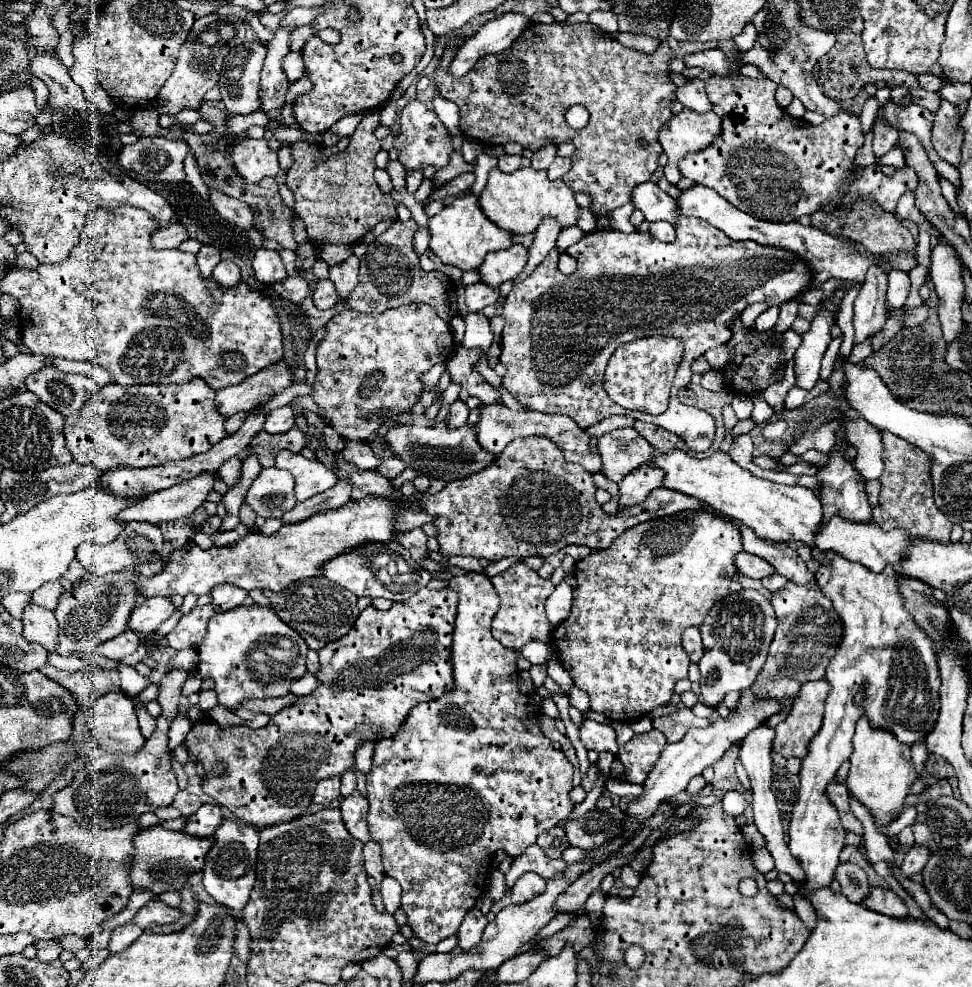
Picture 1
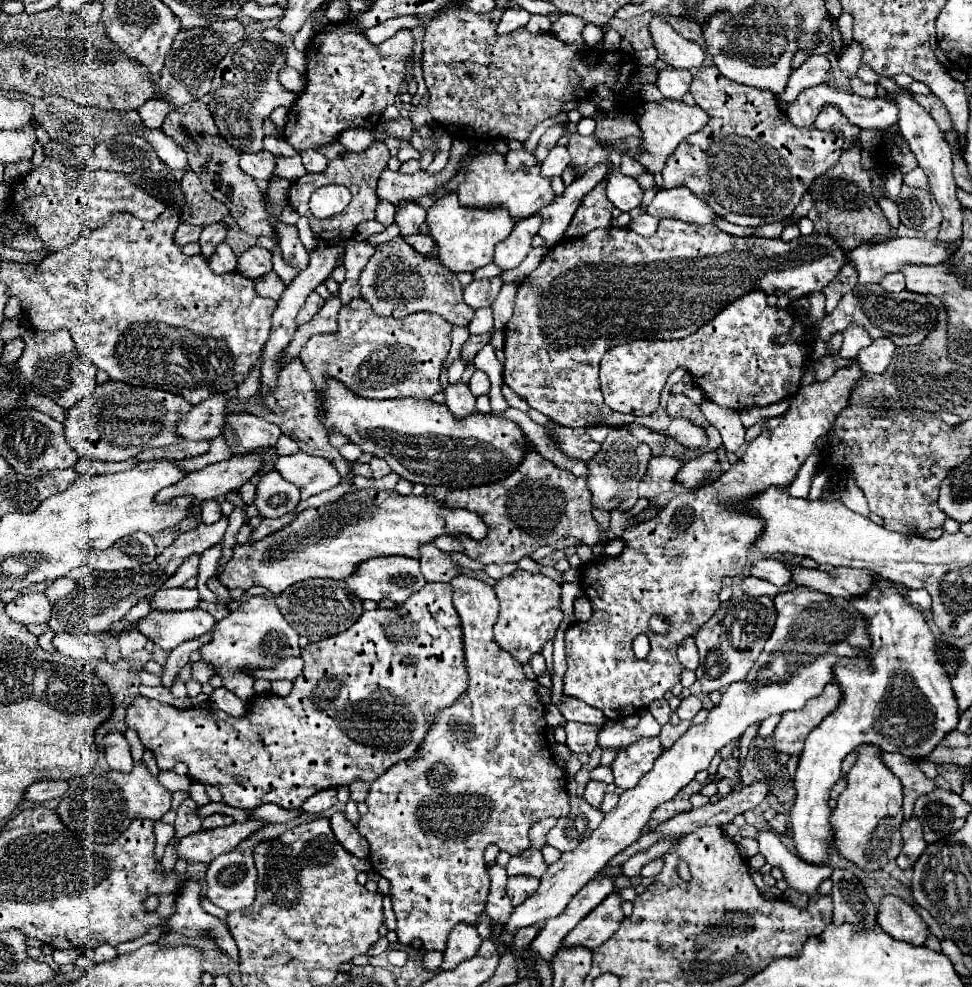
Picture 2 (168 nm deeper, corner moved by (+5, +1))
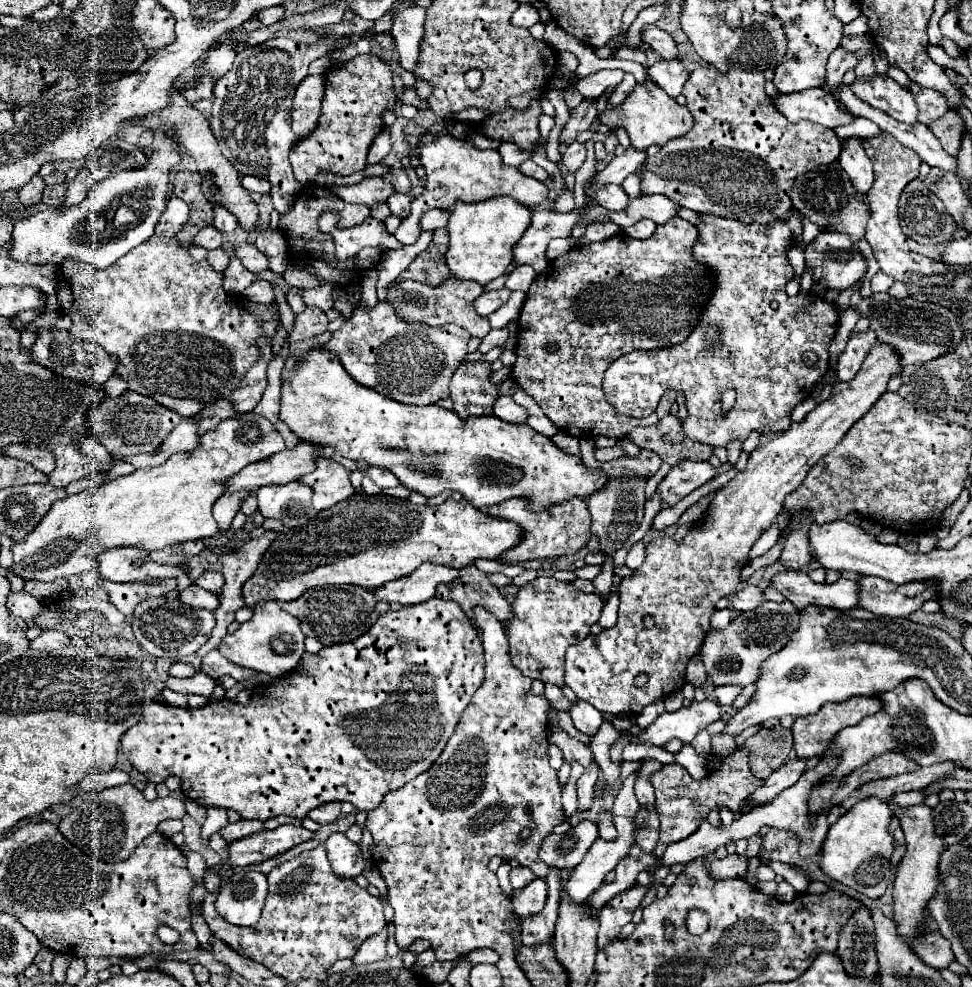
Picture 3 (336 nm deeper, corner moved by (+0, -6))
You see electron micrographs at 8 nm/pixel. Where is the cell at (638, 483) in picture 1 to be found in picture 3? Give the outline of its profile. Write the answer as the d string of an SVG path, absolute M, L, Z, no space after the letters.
M681 461L681 463L677 463L677 465L667 473L667 477L659 483L659 487L657 487L663 505L667 505L667 507L677 505L677 503L679 503L683 497L687 497L693 489L701 487L703 483L707 483L709 479L713 479L717 473L723 473L723 471L727 471L729 467L731 467L731 465L725 463L725 465L721 465L719 469L713 469L707 461L701 461L701 463Z

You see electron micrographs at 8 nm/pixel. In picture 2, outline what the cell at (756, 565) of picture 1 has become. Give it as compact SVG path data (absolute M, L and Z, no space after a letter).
M764 558L764 560L754 562L750 572L752 572L752 576L768 580L768 582L772 582L776 586L784 586L784 584L788 584L792 580L790 566L786 562L774 560L774 558Z

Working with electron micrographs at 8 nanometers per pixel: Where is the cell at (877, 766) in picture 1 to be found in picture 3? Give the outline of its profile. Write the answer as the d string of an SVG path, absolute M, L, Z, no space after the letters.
M875 797L861 799L853 809L841 815L837 823L829 827L829 833L823 841L821 869L825 871L825 875L849 885L851 889L867 897L881 897L893 879L889 861L895 847L893 835L889 835L891 819L893 813L889 805L883 799Z

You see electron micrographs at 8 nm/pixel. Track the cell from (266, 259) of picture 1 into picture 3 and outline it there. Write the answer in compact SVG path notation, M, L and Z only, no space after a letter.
M235 243L233 247L237 251L237 257L251 273L263 273L269 269L269 259L253 243Z

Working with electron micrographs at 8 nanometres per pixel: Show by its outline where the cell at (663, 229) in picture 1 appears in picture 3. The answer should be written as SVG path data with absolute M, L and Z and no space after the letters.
M641 219L639 223L627 227L625 233L627 233L629 237L633 237L633 239L649 239L649 235L653 235L655 229L657 229L657 225L655 225L653 221L649 221L649 219Z

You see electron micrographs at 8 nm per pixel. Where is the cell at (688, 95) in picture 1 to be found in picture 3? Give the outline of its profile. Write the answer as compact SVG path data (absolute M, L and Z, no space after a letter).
M657 61L647 69L649 79L663 89L669 97L677 97L689 79L689 73L681 61Z

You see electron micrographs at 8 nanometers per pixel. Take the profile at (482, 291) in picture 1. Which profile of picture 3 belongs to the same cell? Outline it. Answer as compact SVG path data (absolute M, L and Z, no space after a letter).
M499 289L499 291L487 291L483 295L479 295L479 299L473 303L475 311L481 315L481 317L487 317L491 315L493 311L497 311L507 299L509 299L511 291L509 289Z

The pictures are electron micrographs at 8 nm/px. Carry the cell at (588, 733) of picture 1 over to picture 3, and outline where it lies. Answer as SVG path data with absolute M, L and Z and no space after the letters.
M693 701L689 709L679 709L675 713L663 713L655 723L651 723L643 733L633 735L633 741L639 743L653 743L657 747L663 747L673 737L689 743L697 731L705 729L711 721L717 721L723 713L723 707L715 701Z

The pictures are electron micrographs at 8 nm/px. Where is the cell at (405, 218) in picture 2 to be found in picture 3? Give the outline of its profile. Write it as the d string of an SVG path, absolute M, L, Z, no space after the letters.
M395 193L395 195L389 197L387 205L389 205L389 209L391 209L391 213L393 213L395 217L405 219L405 217L411 213L411 199L409 199L407 195L399 195L399 193Z

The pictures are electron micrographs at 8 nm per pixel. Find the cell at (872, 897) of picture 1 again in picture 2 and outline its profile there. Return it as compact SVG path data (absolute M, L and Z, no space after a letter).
M884 896L878 906L878 926L896 940L924 946L930 930L918 912L896 896Z

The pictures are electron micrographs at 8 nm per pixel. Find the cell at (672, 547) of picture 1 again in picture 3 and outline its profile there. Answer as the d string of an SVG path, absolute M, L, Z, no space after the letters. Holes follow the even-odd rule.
M877 341L865 357L859 373L851 381L835 383L831 397L827 401L817 403L817 407L801 423L791 423L791 427L781 433L761 433L761 441L757 449L749 455L747 467L715 493L705 515L691 525L689 533L681 543L677 543L671 535L663 535L647 543L643 565L633 575L627 575L621 581L617 625L611 629L603 629L599 635L587 635L581 643L575 643L567 649L565 685L573 689L579 699L591 703L601 713L609 713L613 717L637 717L643 707L679 691L685 683L685 665L693 655L699 653L701 643L711 627L711 615L717 611L715 603L723 597L723 593L735 593L743 587L741 569L749 561L747 555L753 543L761 537L761 533L767 531L775 523L777 515L783 511L783 501L787 493L793 493L803 483L807 471L845 437L845 433L857 419L861 419L871 409L871 405L881 397L881 393L885 393L887 381L899 371L901 363L895 349L887 347L887 343ZM645 613L651 613L655 617L653 629L643 627ZM637 673L649 675L649 683L643 689L635 687L633 683Z

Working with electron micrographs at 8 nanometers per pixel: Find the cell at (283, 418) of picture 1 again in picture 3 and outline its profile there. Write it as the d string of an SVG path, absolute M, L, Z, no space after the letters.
M245 413L239 419L225 419L207 431L201 445L191 453L171 455L165 465L137 469L131 475L57 501L23 541L13 543L13 567L7 571L25 581L69 579L95 569L97 555L109 549L131 545L155 551L191 539L213 537L219 529L211 507L223 495L223 481L245 465L283 449L283 437L265 417Z

